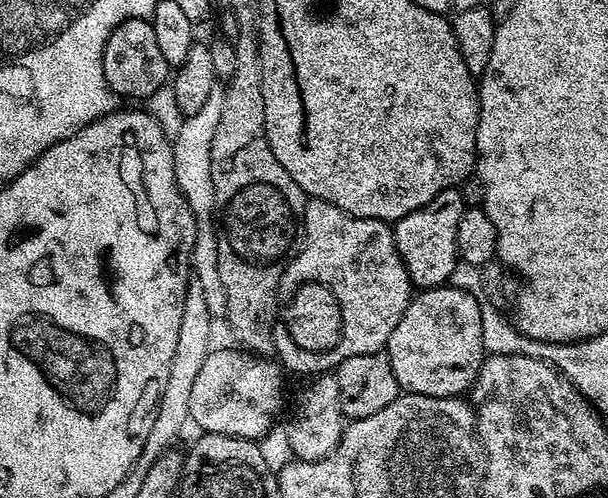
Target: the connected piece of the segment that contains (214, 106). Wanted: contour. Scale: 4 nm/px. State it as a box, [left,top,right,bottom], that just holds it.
[172,86,225,225]

